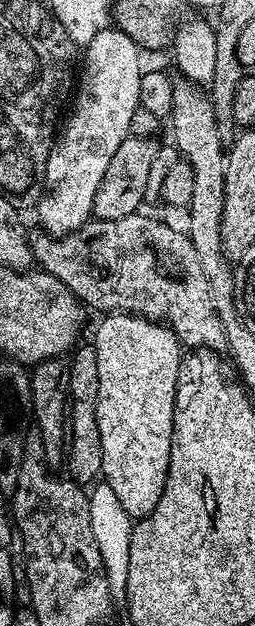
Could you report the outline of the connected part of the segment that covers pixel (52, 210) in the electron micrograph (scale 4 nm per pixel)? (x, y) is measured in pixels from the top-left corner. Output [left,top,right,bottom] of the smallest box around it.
[38,28,142,236]

